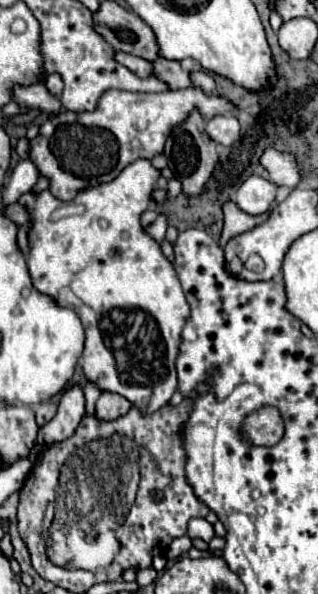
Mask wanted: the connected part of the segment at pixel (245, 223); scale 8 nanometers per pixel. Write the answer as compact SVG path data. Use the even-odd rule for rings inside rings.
M233 201L225 203L223 207L223 233L219 239L219 246L225 247L225 243L257 225L261 225L269 217L269 211L265 215L249 215L241 211Z

